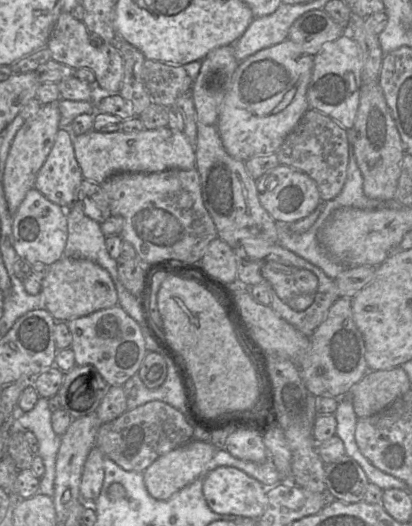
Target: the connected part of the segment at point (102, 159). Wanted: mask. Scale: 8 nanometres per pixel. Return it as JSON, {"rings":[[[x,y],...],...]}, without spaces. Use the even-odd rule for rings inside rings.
{"rings":[[[168,126],[132,133],[99,132],[92,129],[81,135],[73,135],[73,145],[84,179],[97,184],[102,184],[117,173],[154,173],[168,169],[196,168],[194,145],[184,132],[174,131]]]}

